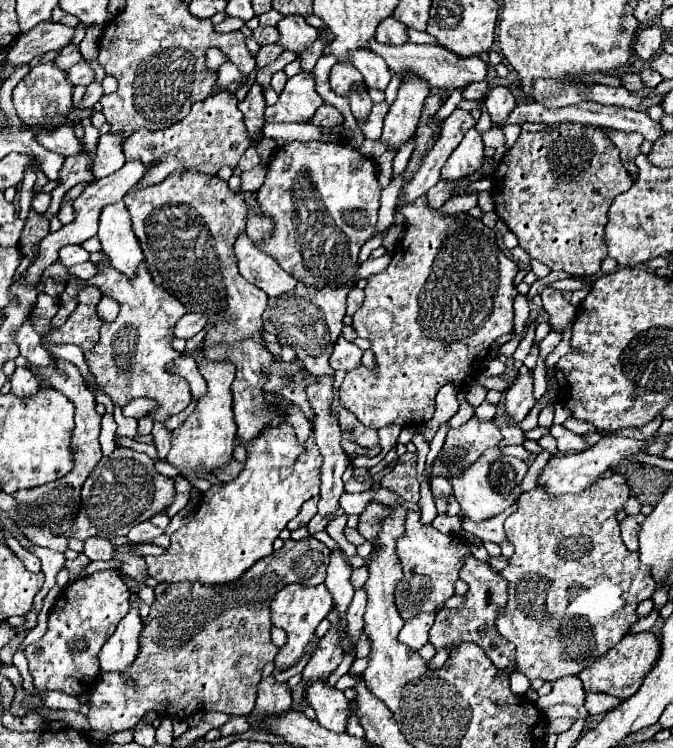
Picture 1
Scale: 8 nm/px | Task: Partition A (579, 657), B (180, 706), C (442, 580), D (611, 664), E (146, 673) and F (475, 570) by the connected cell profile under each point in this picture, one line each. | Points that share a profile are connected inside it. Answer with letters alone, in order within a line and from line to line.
A
B E
C
D
F

